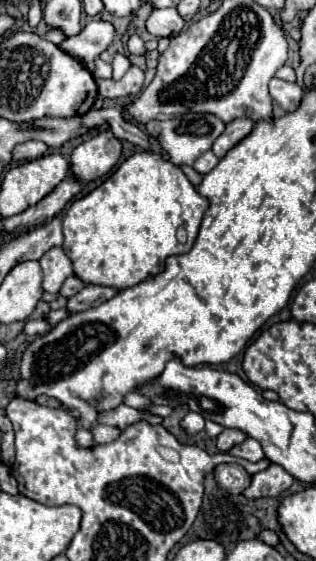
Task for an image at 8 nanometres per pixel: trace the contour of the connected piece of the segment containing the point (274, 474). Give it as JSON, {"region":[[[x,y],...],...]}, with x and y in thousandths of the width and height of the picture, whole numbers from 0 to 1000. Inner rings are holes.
{"region":[[[861,827],[848,838],[816,841],[797,848],[797,863],[778,870],[772,884],[778,888],[829,888],[829,884],[886,884],[905,877],[937,852],[911,845],[892,831]]]}

